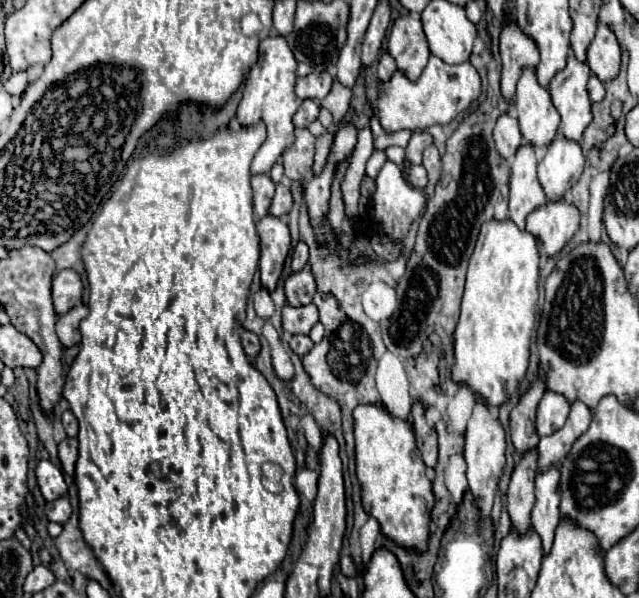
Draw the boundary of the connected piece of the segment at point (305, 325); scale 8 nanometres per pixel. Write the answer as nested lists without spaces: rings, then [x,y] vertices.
[[[287,303],[283,307],[283,329],[289,335],[295,335],[295,333],[307,335],[317,321],[319,321],[319,311],[313,303],[303,305],[303,307],[291,307]]]

